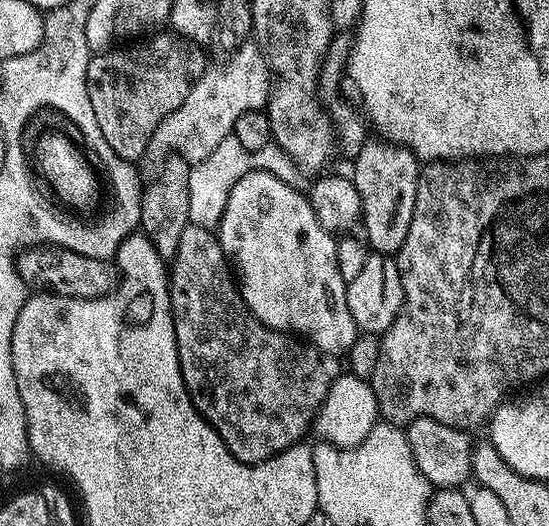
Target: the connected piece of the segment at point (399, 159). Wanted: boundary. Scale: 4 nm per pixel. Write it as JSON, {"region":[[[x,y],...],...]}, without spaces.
{"region":[[[370,140],[365,143],[363,152],[352,159],[351,166],[351,177],[361,201],[360,225],[365,226],[364,241],[376,253],[396,255],[403,240],[407,240],[407,228],[411,228],[411,216],[415,212],[415,192],[421,175],[419,159],[406,146]]]}

